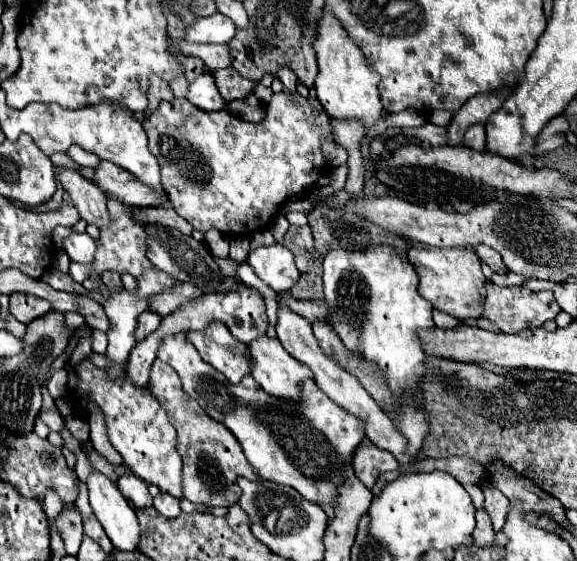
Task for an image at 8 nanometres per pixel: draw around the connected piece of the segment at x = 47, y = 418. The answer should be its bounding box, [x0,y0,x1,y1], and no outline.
[39,408,64,432]

